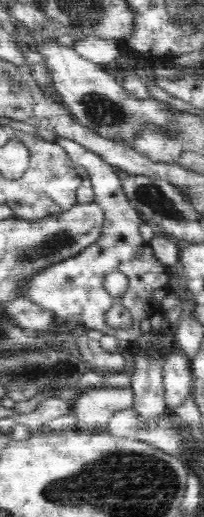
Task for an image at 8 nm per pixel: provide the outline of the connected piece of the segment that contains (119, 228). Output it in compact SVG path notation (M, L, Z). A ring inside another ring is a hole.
M57 137L55 142L67 152L72 163L82 166L89 173L94 201L104 212L102 236L77 256L33 273L24 282L20 296L34 302L43 310L50 310L61 318L85 326L86 330L99 330L104 335L117 337L126 347L132 346L143 334L140 322L162 312L163 299L171 292L169 266L161 264L155 258L151 246L143 241L139 232L143 219L126 197L117 168L71 140ZM113 271L122 272L129 279L127 292L120 296L109 294L102 283L103 277ZM113 304L123 304L129 310L133 318L132 326L113 329L107 324L105 314Z

